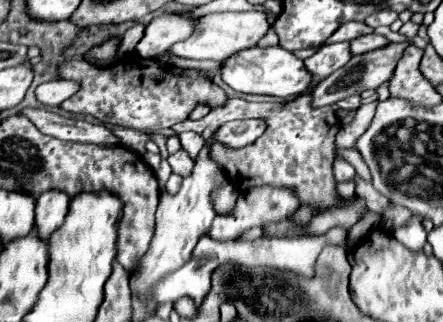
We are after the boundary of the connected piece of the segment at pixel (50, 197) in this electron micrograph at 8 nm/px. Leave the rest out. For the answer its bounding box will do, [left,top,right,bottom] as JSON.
[34,191,70,241]

